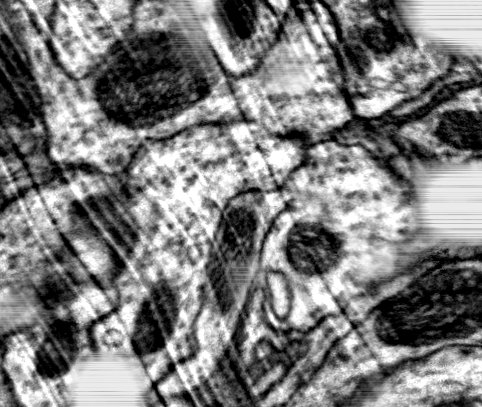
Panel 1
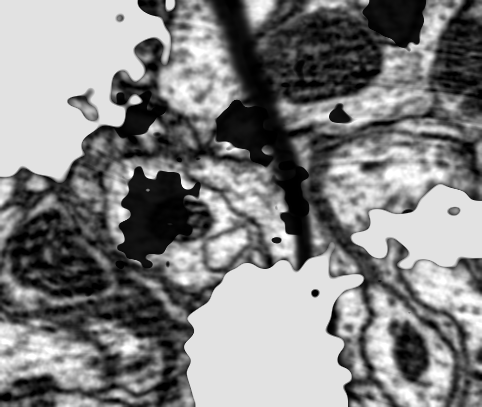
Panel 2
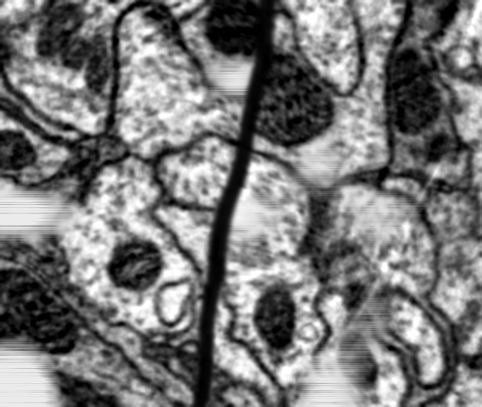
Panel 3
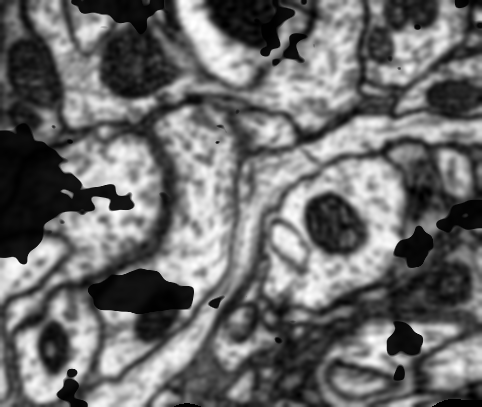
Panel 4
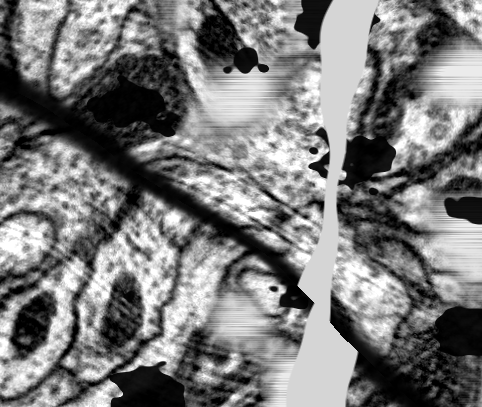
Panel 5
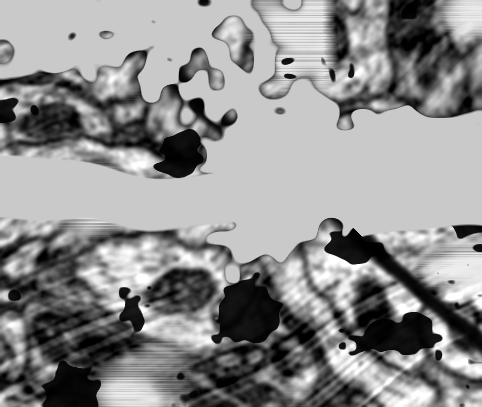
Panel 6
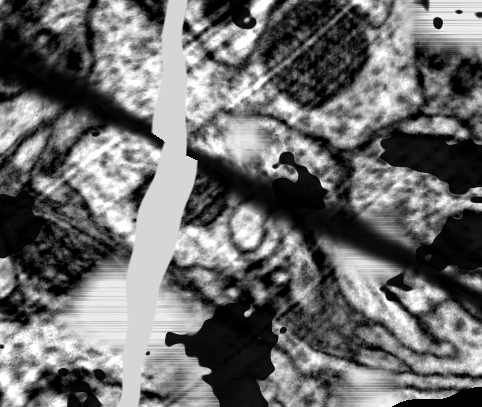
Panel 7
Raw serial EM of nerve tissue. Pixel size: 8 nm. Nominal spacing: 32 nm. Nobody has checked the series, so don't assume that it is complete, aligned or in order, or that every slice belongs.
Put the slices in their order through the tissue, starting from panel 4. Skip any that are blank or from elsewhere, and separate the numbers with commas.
4, 6, 2, 5, 7, 3, 1

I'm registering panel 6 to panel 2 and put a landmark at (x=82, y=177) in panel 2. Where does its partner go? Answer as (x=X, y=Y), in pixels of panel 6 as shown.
(x=48, y=277)

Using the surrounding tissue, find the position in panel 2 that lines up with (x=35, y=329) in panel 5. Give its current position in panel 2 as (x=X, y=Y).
(x=405, y=347)

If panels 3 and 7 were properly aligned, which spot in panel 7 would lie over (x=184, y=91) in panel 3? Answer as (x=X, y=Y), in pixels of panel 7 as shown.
(x=194, y=69)

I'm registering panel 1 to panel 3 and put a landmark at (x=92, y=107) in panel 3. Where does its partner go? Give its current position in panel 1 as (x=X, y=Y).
(x=368, y=92)

